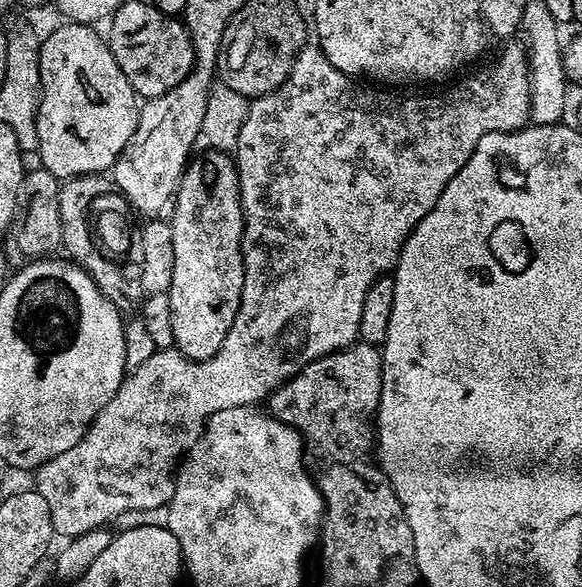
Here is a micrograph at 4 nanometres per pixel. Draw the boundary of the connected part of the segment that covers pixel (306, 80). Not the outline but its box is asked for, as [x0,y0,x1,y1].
[33,39,530,539]

